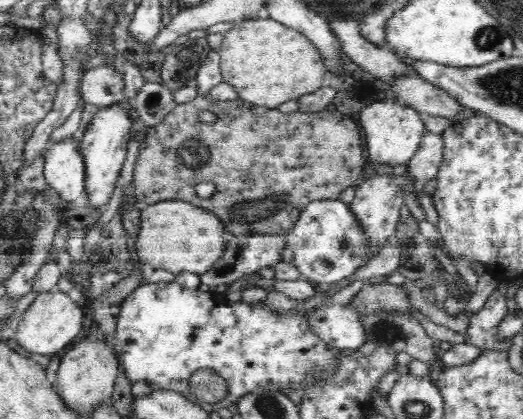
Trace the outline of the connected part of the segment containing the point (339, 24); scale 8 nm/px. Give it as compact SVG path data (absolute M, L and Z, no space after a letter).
M332 17L328 24L340 42L341 51L376 79L392 82L415 72L412 58L401 58L385 46L376 46L362 37L358 21Z

